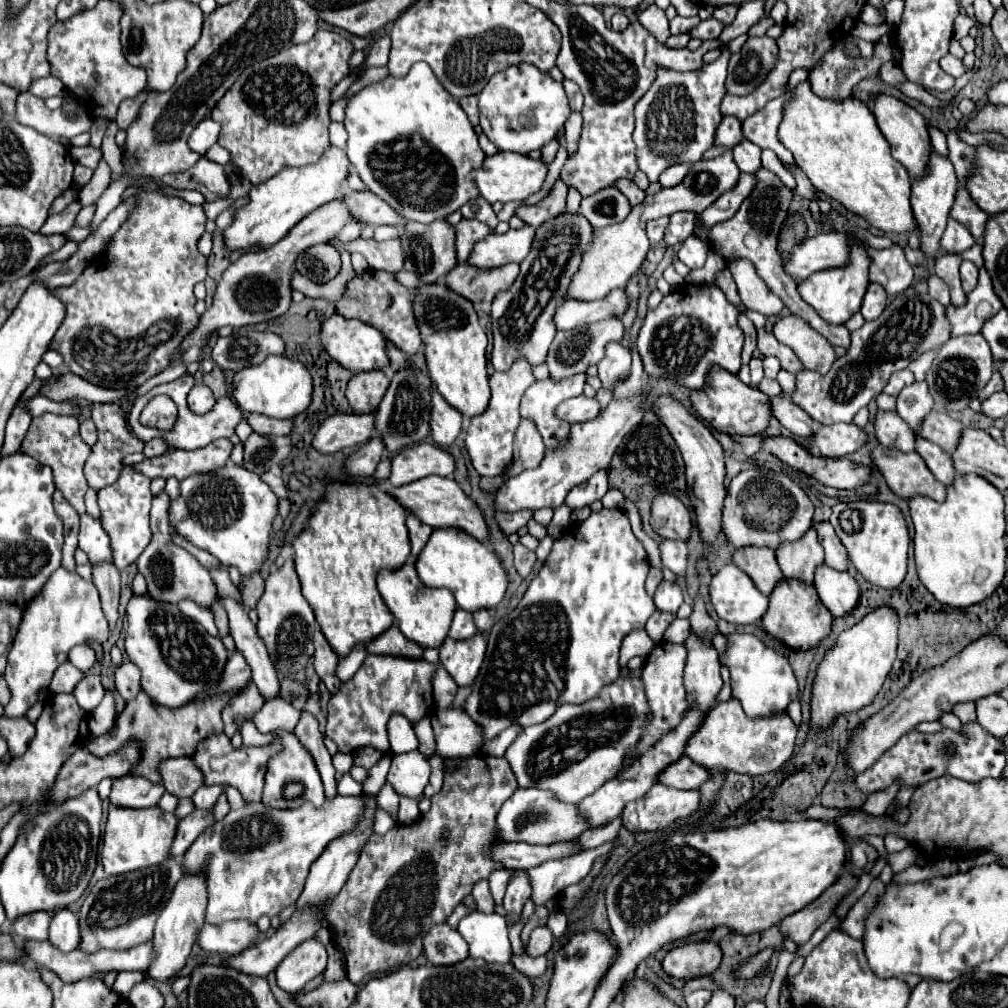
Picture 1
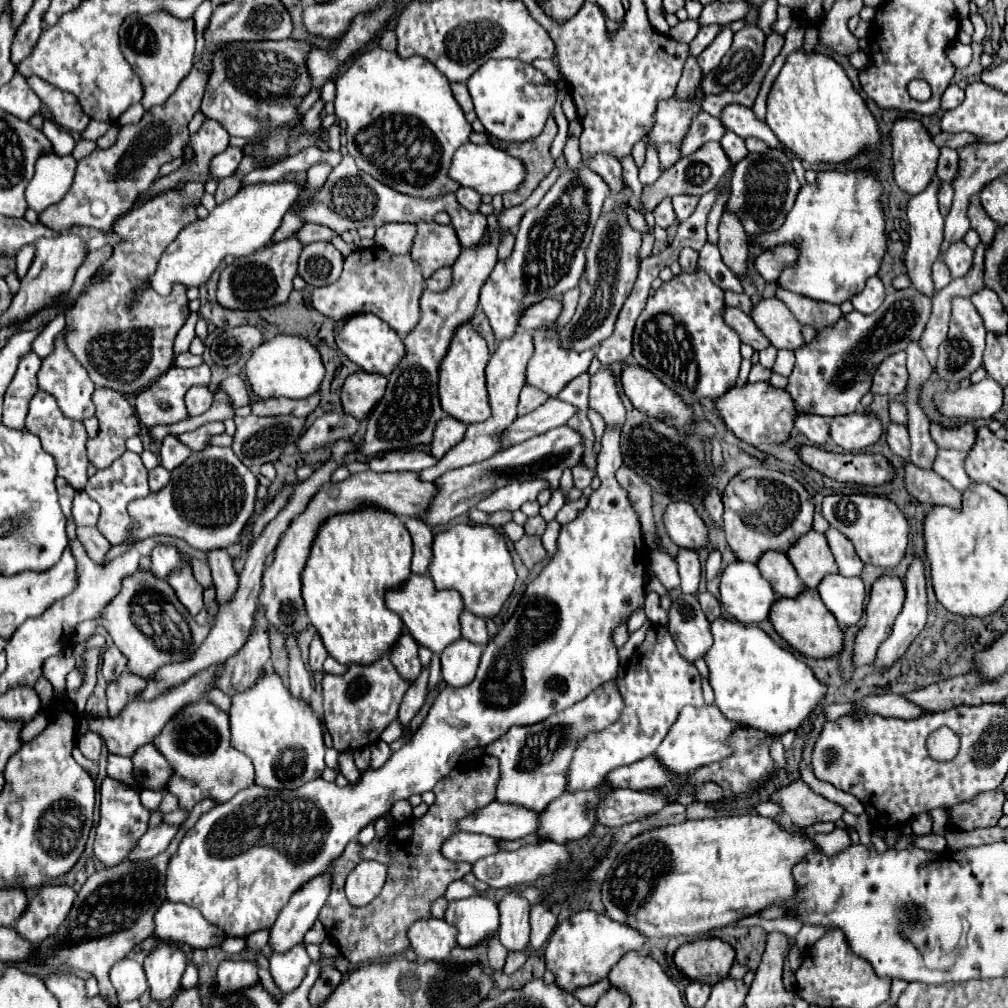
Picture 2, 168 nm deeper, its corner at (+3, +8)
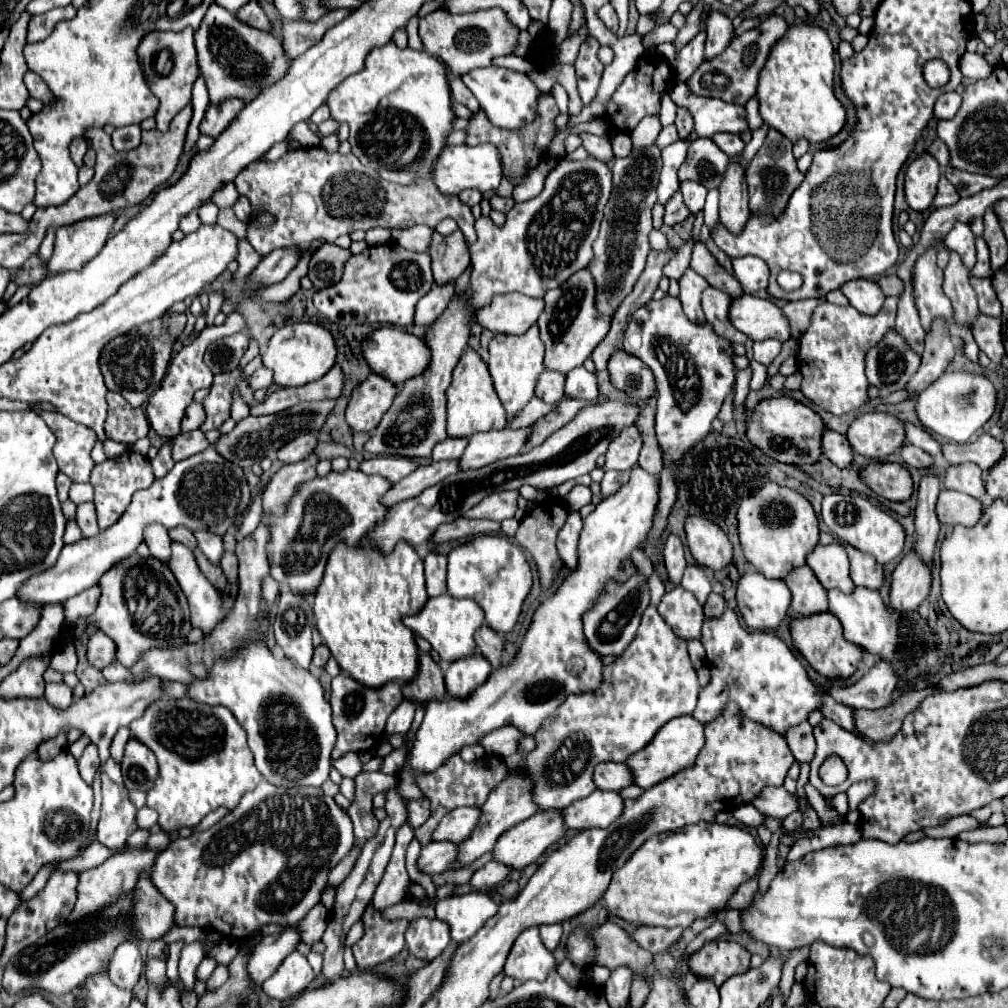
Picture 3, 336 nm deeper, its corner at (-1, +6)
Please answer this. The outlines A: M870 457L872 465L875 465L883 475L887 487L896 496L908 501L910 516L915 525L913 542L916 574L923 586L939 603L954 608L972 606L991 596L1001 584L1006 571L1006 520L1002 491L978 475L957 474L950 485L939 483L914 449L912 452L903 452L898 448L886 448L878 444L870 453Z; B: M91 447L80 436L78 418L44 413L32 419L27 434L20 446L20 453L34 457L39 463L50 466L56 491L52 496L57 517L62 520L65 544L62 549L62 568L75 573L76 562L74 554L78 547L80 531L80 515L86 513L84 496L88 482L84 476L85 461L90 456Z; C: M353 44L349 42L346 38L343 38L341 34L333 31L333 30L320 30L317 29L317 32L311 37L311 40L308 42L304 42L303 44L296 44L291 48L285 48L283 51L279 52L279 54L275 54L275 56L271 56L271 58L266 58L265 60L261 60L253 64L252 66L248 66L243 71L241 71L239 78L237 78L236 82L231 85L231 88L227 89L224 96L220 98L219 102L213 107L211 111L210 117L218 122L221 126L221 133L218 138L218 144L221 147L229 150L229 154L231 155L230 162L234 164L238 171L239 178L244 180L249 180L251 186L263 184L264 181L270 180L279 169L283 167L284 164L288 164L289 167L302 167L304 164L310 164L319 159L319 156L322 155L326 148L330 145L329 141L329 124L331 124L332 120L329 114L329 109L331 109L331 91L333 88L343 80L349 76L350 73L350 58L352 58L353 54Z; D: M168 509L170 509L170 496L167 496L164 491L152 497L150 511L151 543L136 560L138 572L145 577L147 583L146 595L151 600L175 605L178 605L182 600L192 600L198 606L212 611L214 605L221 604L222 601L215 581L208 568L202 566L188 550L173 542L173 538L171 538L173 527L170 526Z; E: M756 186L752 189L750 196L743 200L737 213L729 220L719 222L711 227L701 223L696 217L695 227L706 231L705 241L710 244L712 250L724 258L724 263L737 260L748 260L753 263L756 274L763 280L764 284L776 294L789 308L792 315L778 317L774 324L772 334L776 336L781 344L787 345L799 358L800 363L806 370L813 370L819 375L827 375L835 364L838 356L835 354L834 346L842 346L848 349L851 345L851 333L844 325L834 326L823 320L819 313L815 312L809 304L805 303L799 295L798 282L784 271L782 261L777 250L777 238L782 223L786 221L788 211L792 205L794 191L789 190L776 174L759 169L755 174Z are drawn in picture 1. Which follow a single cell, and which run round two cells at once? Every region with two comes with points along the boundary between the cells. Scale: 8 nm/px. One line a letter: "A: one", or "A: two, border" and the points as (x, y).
A: two, border (946, 485), (945, 497), (941, 502), (920, 494), (915, 494), (908, 500)
B: two, border (56, 490), (67, 502), (79, 515)
C: one
D: one
E: two, border (792, 315), (794, 314), (802, 318), (834, 345)

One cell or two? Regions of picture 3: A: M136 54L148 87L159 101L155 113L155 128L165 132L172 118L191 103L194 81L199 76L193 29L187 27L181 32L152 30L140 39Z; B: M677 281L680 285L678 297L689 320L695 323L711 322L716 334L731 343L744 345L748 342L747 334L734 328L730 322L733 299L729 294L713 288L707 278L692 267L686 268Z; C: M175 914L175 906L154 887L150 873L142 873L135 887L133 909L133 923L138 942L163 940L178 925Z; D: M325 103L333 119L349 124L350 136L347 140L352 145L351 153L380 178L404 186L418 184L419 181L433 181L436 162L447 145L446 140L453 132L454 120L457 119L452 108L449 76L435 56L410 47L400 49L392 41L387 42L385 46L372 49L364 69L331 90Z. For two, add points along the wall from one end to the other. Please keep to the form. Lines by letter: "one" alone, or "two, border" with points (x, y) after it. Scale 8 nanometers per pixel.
A: one
B: two, border (709, 285), (701, 293), (700, 298), (700, 305), (706, 320)
C: one
D: one

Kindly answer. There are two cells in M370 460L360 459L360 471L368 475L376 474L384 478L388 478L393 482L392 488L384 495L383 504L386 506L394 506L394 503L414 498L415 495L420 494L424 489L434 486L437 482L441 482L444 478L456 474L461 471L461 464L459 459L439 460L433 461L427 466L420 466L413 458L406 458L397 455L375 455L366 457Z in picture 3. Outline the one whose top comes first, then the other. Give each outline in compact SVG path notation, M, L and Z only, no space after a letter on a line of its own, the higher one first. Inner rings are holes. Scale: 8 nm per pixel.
M375 455L366 457L370 460L360 459L360 471L368 475L376 474L388 478L390 482L400 482L410 473L420 467L413 458L397 455Z
M459 459L433 461L427 466L420 466L409 476L402 478L400 482L393 483L390 491L384 495L383 504L392 507L394 503L414 498L415 495L422 493L424 489L434 486L437 482L441 482L444 478L460 471Z

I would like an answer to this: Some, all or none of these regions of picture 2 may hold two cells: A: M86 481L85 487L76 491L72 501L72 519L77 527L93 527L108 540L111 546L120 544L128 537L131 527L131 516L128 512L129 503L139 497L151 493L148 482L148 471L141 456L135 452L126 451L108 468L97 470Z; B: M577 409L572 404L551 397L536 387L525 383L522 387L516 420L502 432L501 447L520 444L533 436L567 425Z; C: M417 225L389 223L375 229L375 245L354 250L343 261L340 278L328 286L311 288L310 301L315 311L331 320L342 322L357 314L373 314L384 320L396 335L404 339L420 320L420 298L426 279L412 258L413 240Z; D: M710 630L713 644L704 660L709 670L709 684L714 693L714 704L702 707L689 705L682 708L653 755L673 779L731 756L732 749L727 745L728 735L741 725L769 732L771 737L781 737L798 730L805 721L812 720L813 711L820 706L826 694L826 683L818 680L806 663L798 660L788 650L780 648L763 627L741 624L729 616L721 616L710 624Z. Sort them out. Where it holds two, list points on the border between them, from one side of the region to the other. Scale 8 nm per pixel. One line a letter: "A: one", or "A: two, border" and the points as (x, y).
A: two, border (83, 488), (98, 505), (99, 514), (96, 524)
B: two, border (550, 397), (531, 411), (519, 415)
C: two, border (375, 245), (383, 247), (393, 254), (408, 253)
D: two, border (713, 705), (729, 719), (740, 725)

